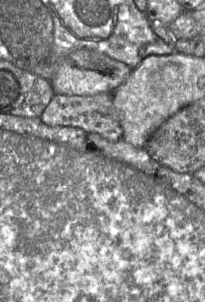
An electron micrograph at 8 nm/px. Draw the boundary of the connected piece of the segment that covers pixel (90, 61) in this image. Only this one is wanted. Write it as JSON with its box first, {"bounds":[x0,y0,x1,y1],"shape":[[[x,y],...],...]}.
{"bounds":[50,48,132,96],"shape":[[[83,48],[63,58],[50,82],[56,95],[93,96],[100,93],[113,93],[127,80],[131,71],[132,68],[123,62]]]}

